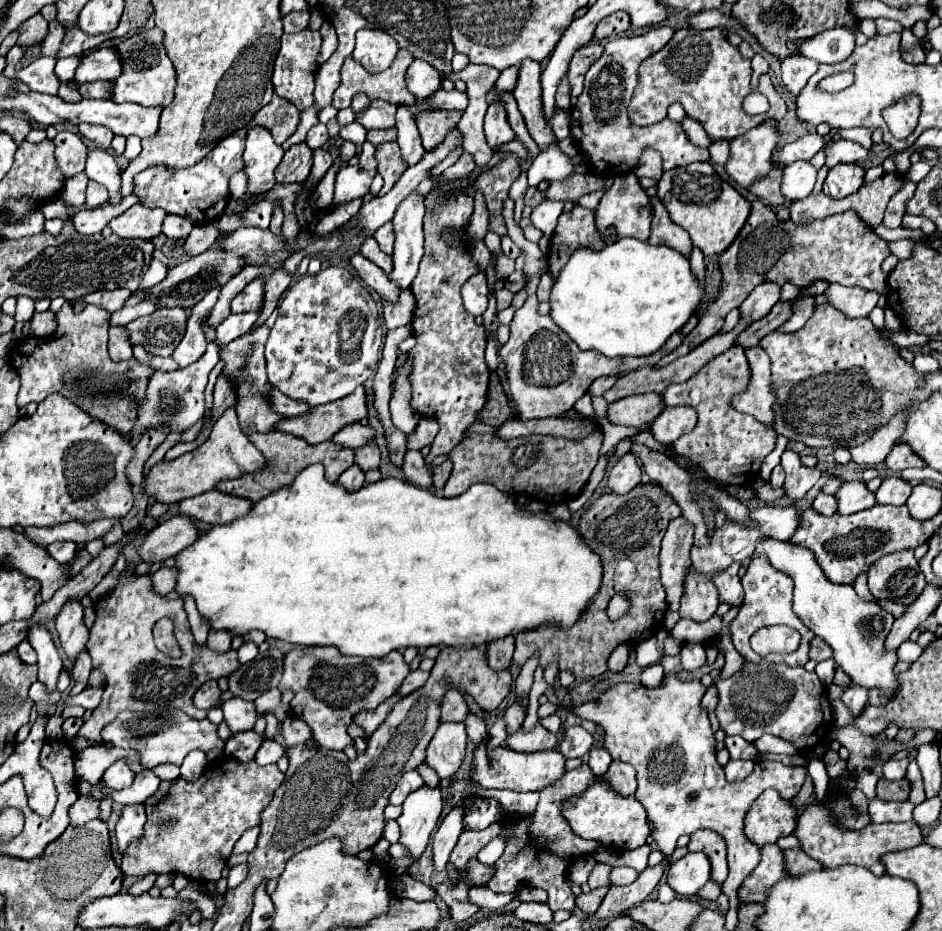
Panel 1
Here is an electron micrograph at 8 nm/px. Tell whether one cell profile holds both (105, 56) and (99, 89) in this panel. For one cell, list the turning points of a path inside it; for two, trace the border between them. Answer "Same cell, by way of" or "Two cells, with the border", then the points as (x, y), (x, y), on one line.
Two cells, with the border (76, 83), (91, 83), (99, 80), (114, 82)

